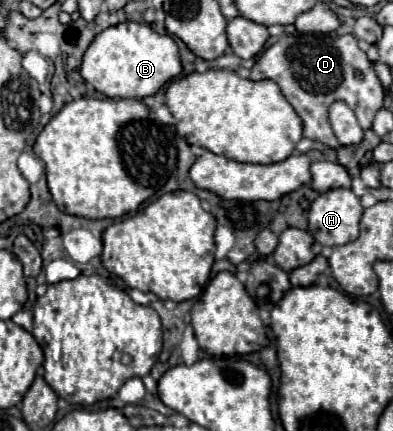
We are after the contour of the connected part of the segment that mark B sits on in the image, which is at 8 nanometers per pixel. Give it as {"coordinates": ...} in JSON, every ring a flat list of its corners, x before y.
{"coordinates":[[124,21,100,31,82,57,82,77,110,99,154,95,164,83,182,73,180,53,170,35,158,35,150,25]]}

